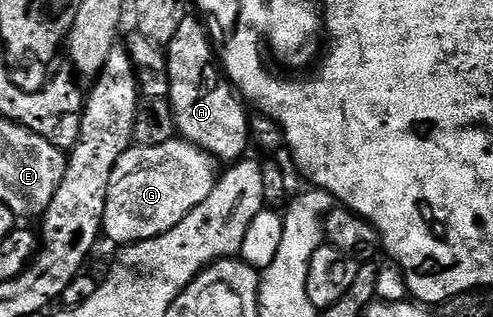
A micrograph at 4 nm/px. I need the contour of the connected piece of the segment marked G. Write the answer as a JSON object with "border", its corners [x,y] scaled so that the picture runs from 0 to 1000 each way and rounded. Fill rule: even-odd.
{"border":[[[353,435],[310,464],[264,461],[225,549],[209,675],[211,741],[223,744],[237,776],[314,751],[363,713],[404,637],[420,637],[420,612],[440,590],[442,565],[442,508],[373,435]]]}

